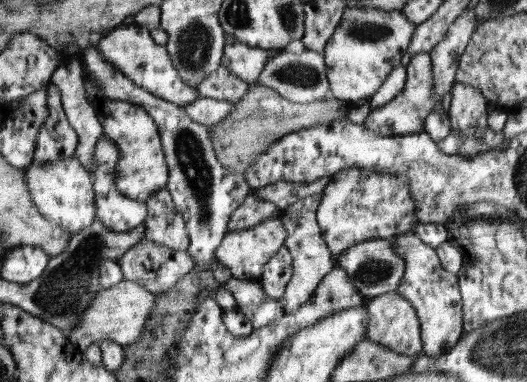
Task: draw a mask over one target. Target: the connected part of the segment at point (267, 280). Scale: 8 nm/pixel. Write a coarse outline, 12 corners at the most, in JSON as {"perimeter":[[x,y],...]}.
{"perimeter":[[284,245],[262,270],[259,282],[273,299],[293,277],[293,256]]}

